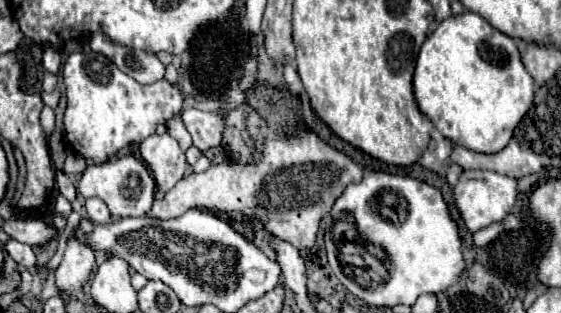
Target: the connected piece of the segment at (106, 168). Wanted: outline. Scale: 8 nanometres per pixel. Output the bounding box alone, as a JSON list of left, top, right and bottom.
[78,154,154,218]

